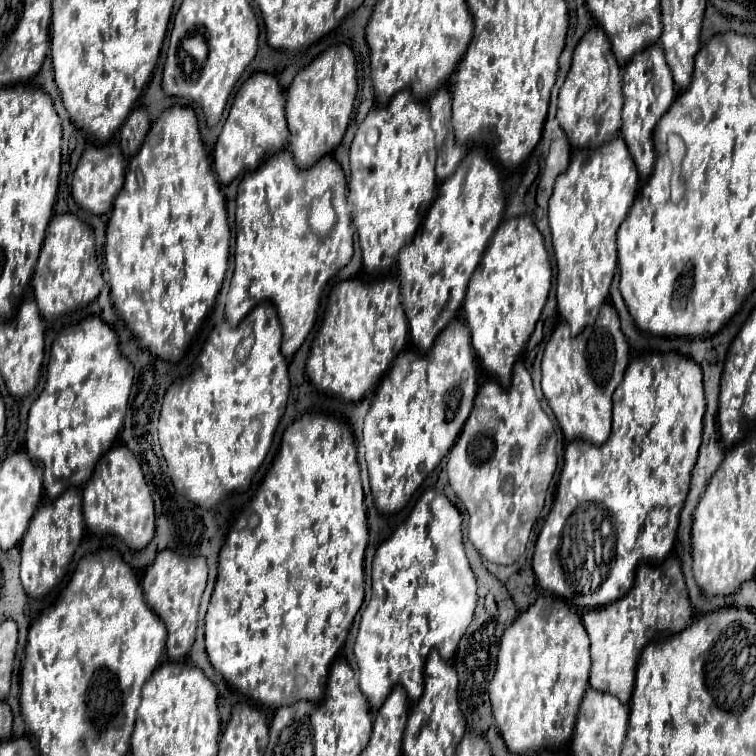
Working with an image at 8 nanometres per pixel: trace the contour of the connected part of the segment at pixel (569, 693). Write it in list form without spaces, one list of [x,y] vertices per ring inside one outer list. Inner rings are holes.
[[[539,596],[533,606],[529,606],[515,618],[515,622],[503,632],[497,656],[497,670],[489,684],[493,718],[499,728],[499,734],[503,736],[511,752],[523,754],[541,752],[547,748],[555,750],[571,738],[577,720],[577,710],[589,684],[589,668],[591,654],[587,632],[579,614],[571,610],[563,598]]]

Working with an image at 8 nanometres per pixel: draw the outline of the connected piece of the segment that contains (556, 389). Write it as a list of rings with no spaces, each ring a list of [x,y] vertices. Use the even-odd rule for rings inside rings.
[[[607,302],[595,324],[585,326],[577,336],[569,336],[569,326],[559,322],[553,330],[541,360],[541,388],[559,420],[567,442],[581,438],[595,446],[603,444],[611,432],[611,396],[623,380],[629,364],[629,344],[621,332],[619,316]]]

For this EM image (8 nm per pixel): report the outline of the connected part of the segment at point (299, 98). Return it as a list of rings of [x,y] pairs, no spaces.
[[[339,44],[335,50],[319,54],[311,64],[297,72],[287,88],[287,124],[289,124],[289,150],[295,162],[311,166],[319,156],[333,152],[339,146],[353,110],[357,94],[357,68],[353,50]]]

